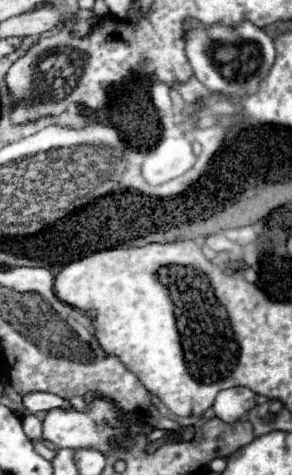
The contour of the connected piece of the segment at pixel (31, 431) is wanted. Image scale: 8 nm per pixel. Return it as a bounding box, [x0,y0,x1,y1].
[24,415,42,443]

